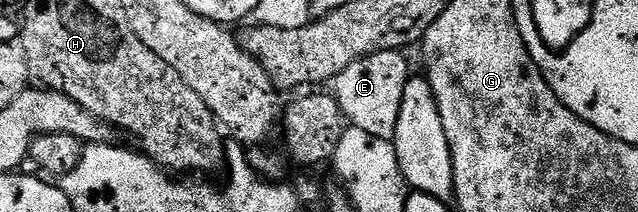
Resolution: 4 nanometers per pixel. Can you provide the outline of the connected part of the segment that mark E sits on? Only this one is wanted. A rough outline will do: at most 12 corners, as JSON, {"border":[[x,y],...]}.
{"border":[[383,50],[333,80],[345,120],[391,142],[410,78]]}

